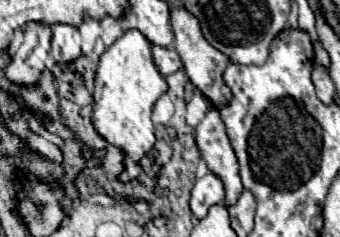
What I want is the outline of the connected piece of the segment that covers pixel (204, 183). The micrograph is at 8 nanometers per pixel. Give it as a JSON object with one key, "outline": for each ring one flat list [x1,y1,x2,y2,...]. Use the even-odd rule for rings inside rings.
{"outline":[[207,173,205,177,197,179,193,191,191,191,191,211,197,219,205,217,211,205,217,205,225,199,225,187,223,181,215,173]]}

